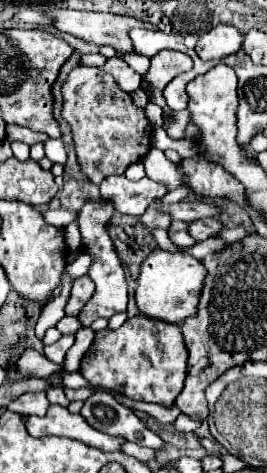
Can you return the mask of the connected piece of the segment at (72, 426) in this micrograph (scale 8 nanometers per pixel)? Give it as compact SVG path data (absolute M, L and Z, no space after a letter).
M50 405L44 417L30 415L26 419L26 429L32 437L48 437L48 435L70 437L70 439L86 443L88 447L98 447L100 451L106 451L106 453L122 451L122 443L126 441L114 435L104 435L102 431L90 427L82 419L82 415L78 413L74 415L62 405Z

